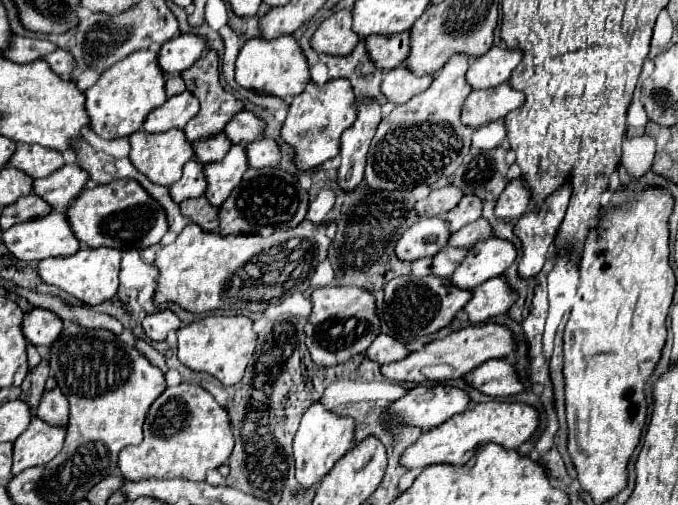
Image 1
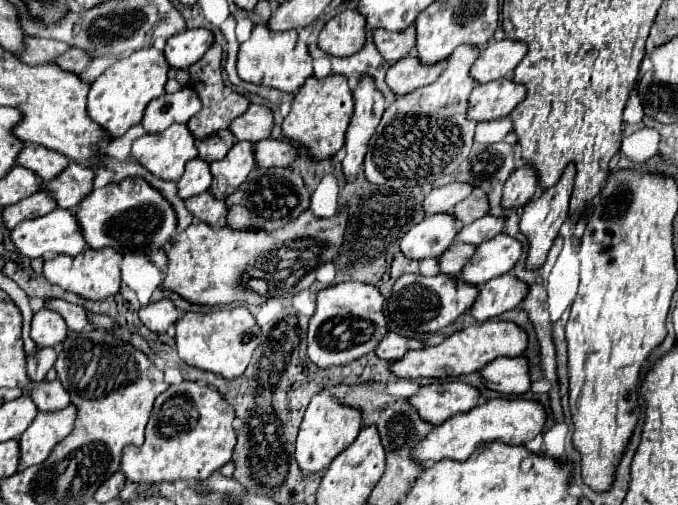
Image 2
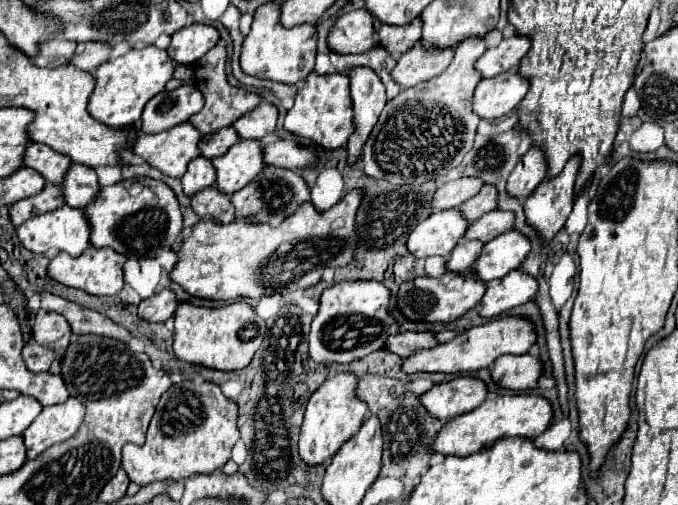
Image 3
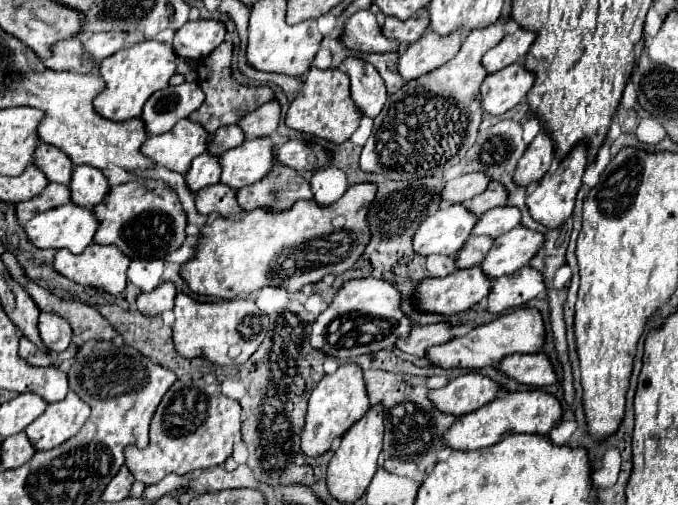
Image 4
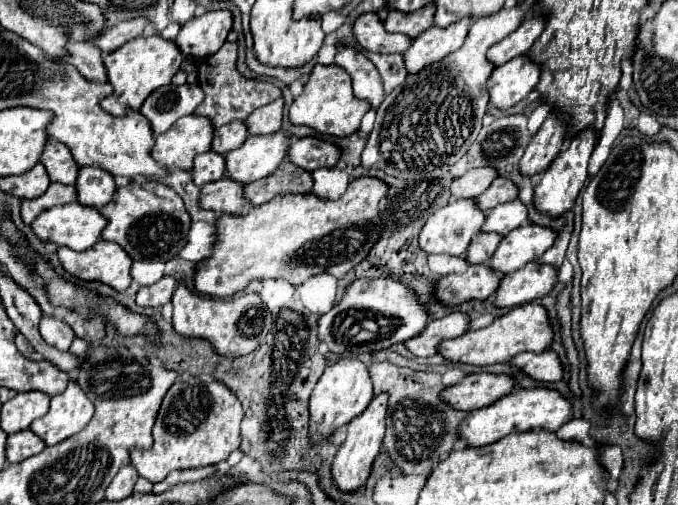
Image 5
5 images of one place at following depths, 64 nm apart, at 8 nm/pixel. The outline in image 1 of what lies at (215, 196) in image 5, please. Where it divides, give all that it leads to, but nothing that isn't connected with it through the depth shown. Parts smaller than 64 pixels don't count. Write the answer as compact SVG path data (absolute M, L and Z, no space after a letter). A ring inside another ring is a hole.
M206 196L200 198L190 198L186 202L180 204L180 210L184 216L188 216L192 222L196 222L198 226L202 226L204 230L218 230L220 222L218 222L218 210L216 206L210 206L210 202L206 202Z

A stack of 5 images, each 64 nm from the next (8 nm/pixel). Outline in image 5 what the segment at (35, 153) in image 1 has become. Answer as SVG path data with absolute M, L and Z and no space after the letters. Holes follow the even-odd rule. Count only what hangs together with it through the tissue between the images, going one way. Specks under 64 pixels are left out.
M48 142L40 162L46 166L52 182L74 184L78 178L80 166L74 162L74 158L70 156L70 150L66 150L62 142Z

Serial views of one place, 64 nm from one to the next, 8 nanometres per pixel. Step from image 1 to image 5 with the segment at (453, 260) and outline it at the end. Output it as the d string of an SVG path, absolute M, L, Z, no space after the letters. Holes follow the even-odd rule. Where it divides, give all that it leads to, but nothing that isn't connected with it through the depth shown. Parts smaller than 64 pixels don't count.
M482 232L478 234L468 248L468 262L470 264L484 264L486 258L490 258L490 254L494 254L494 246L498 246L498 242L502 242L504 236L498 236L494 232Z

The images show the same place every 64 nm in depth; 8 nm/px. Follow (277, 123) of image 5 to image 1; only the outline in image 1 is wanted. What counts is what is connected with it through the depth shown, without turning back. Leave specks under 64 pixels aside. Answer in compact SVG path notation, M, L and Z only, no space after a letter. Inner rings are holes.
M242 110L240 114L236 114L224 128L224 132L232 140L232 144L240 144L240 142L250 144L250 142L262 138L264 130L266 130L266 122L250 110Z

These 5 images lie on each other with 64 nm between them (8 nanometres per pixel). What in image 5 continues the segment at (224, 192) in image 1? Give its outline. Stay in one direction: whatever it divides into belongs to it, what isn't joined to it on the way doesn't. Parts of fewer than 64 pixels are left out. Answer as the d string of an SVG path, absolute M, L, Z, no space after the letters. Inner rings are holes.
M278 130L268 136L248 136L240 148L230 150L226 154L226 174L242 184L250 184L254 180L260 180L260 178L272 174L280 166L280 162L288 160L286 150L290 148L290 142L292 142L292 136L288 136L284 130Z

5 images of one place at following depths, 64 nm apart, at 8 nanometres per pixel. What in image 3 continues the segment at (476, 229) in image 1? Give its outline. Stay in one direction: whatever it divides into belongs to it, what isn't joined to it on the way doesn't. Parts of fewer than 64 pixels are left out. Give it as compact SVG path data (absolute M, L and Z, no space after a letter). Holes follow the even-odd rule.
M496 208L492 212L486 212L480 220L472 222L466 232L466 238L490 242L490 238L496 238L498 234L504 234L506 230L512 228L514 228L514 214Z

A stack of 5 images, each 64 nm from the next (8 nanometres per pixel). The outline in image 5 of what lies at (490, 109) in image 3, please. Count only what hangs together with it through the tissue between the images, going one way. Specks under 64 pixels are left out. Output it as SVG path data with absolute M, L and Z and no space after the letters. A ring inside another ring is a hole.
M528 54L512 58L506 62L506 66L498 66L488 80L490 102L496 108L510 108L524 100L528 92L538 84L540 68L542 66L534 64Z

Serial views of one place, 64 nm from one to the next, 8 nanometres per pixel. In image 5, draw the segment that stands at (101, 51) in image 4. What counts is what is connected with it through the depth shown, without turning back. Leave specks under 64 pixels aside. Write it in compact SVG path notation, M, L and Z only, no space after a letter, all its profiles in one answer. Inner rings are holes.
M132 18L132 20L120 22L118 26L102 32L102 36L96 40L96 46L102 52L112 52L112 50L120 48L124 42L140 36L148 24L150 22L146 22L146 18Z

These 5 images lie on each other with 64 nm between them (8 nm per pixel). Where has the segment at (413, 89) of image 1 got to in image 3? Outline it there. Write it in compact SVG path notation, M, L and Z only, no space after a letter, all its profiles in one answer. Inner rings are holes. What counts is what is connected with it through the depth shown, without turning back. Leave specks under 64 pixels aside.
M418 42L418 46L412 46L406 54L400 56L398 64L392 70L392 78L402 88L430 80L448 68L454 58L454 50L456 48L452 46L450 50L426 50L422 42Z

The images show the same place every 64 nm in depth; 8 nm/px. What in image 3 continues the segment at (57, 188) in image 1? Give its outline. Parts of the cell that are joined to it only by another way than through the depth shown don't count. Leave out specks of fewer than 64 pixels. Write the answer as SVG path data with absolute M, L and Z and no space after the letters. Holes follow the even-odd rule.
M72 164L64 180L64 198L72 208L86 208L100 192L98 174L90 166Z

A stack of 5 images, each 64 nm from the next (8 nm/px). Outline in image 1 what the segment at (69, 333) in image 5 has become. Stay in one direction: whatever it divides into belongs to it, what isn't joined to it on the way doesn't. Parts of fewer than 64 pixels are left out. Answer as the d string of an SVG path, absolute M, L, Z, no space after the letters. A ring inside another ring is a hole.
M34 308L30 314L26 314L22 324L22 332L26 340L34 346L46 346L46 348L54 344L54 338L62 334L62 328L64 324L60 316L46 308Z

